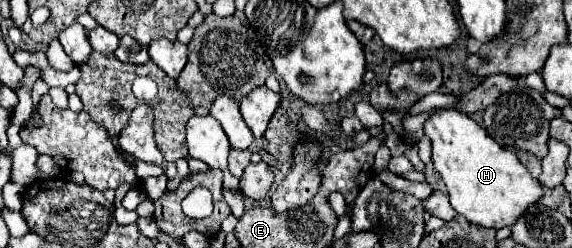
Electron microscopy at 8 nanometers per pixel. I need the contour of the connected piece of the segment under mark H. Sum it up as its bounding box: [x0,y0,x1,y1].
[424,109,544,227]

